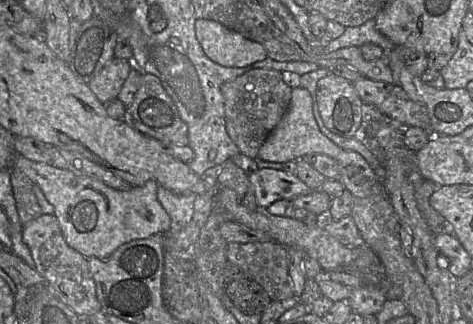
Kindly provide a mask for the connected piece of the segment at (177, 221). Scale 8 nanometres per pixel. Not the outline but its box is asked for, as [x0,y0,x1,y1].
[157,186,197,227]

